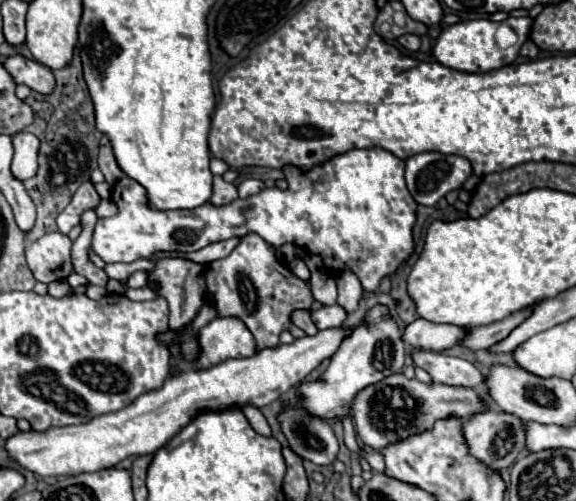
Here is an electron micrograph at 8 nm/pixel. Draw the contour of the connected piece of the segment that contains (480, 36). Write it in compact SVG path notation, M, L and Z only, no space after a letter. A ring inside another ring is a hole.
M509 17L505 23L509 23L509 27L513 27L513 31L519 37L519 43L509 49L501 49L495 41L495 31L497 31L499 23L489 21L489 19L475 19L475 21L463 21L463 23L455 23L455 25L445 27L433 47L433 55L441 65L455 69L455 71L465 71L465 73L485 73L485 71L505 67L517 59L521 45L527 41L531 17L519 17L519 19Z

